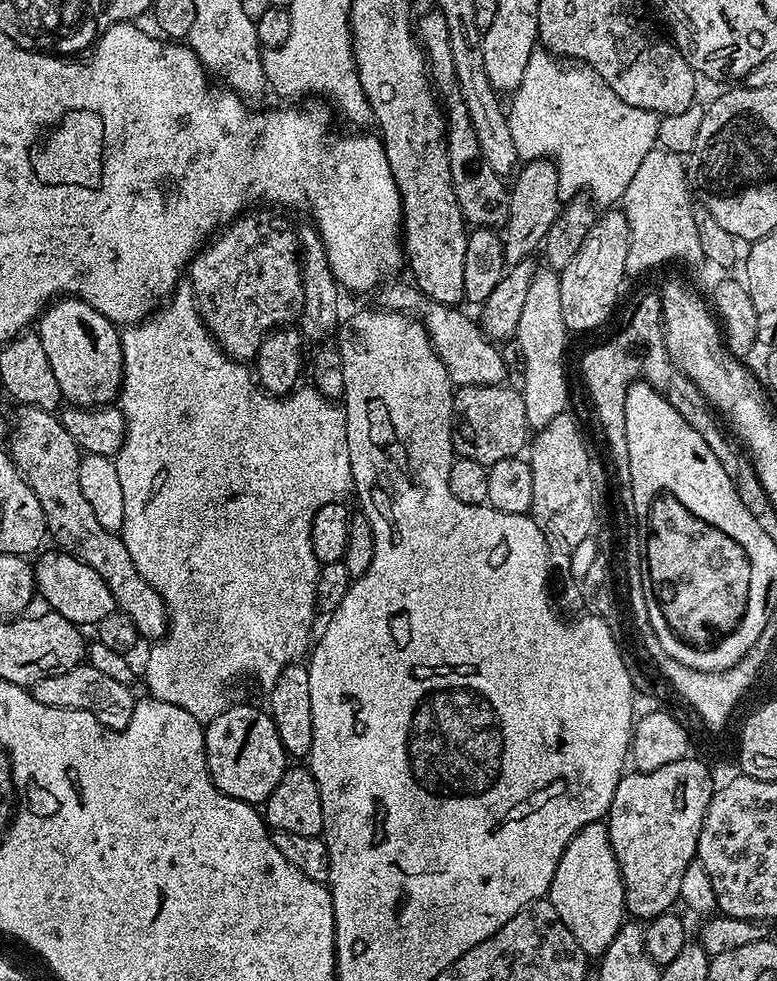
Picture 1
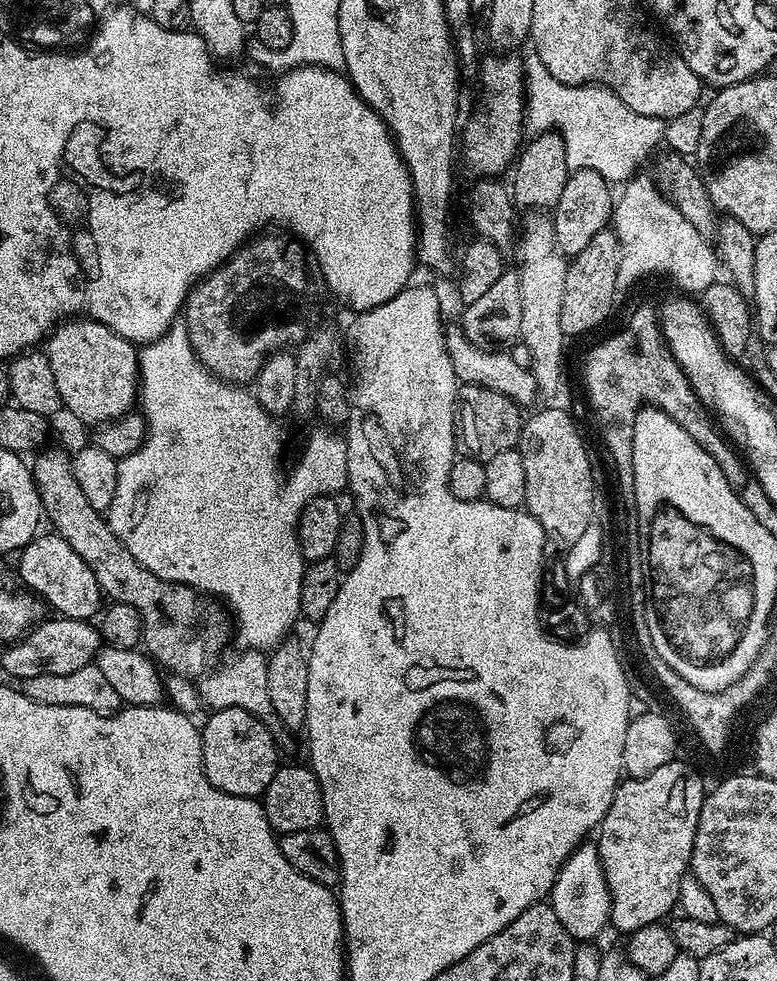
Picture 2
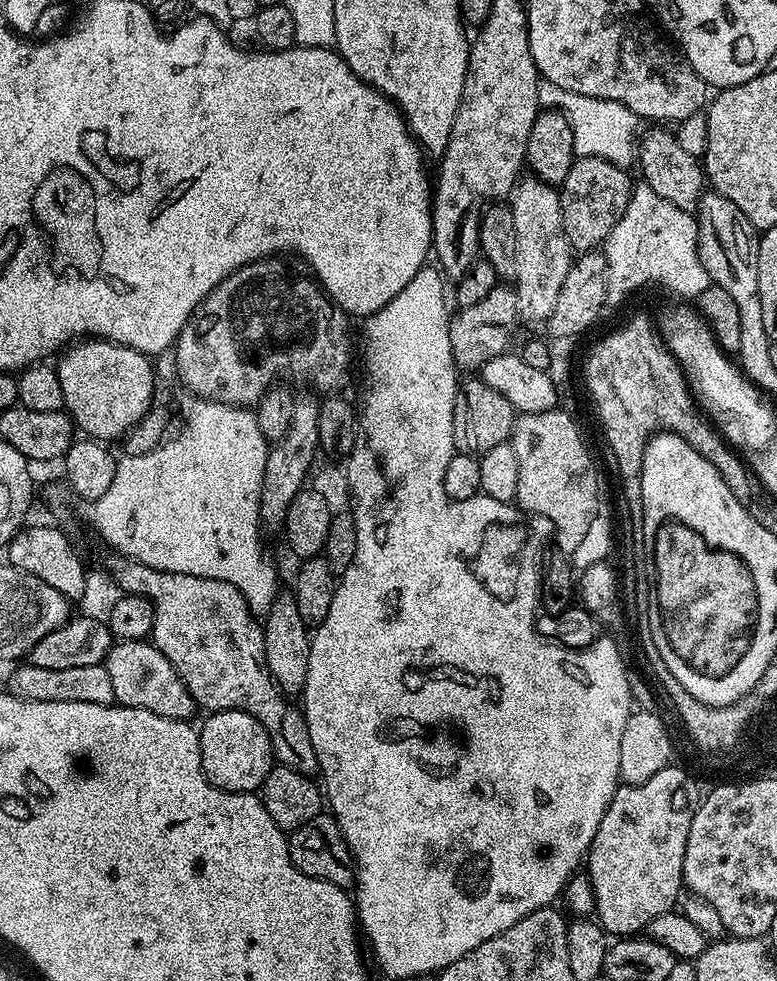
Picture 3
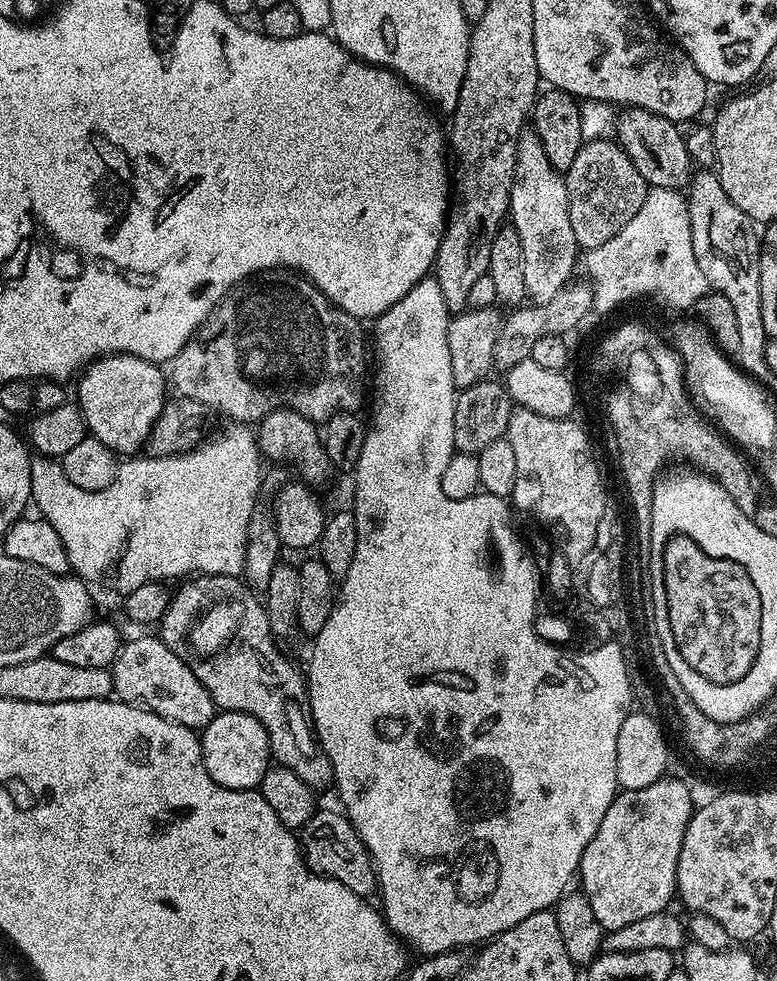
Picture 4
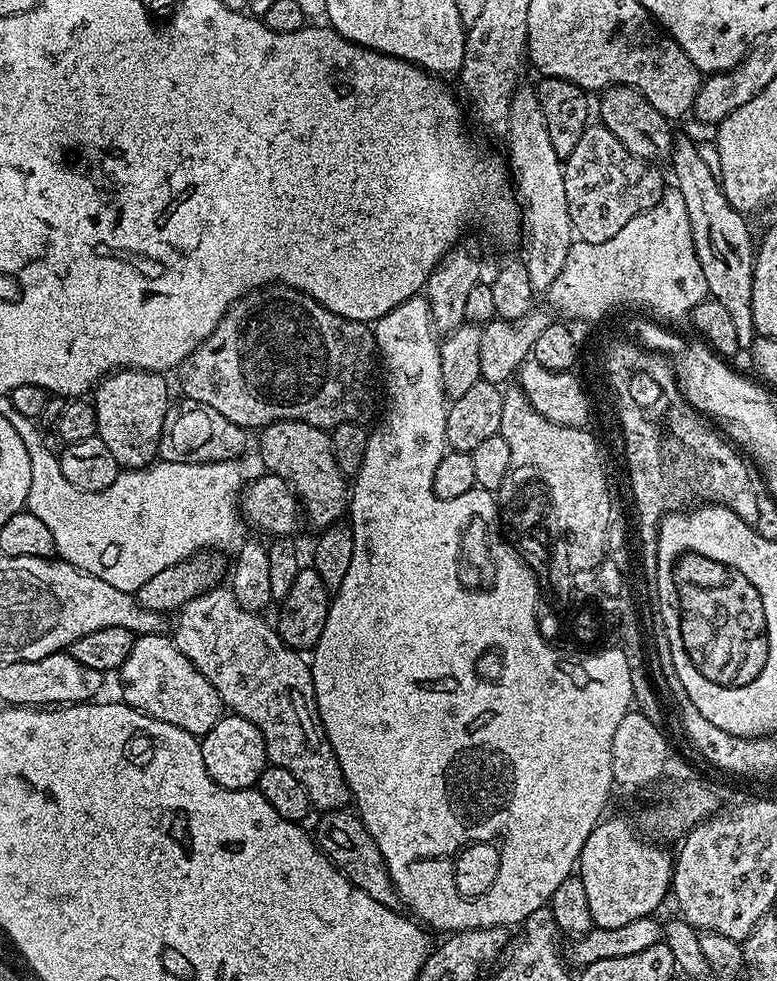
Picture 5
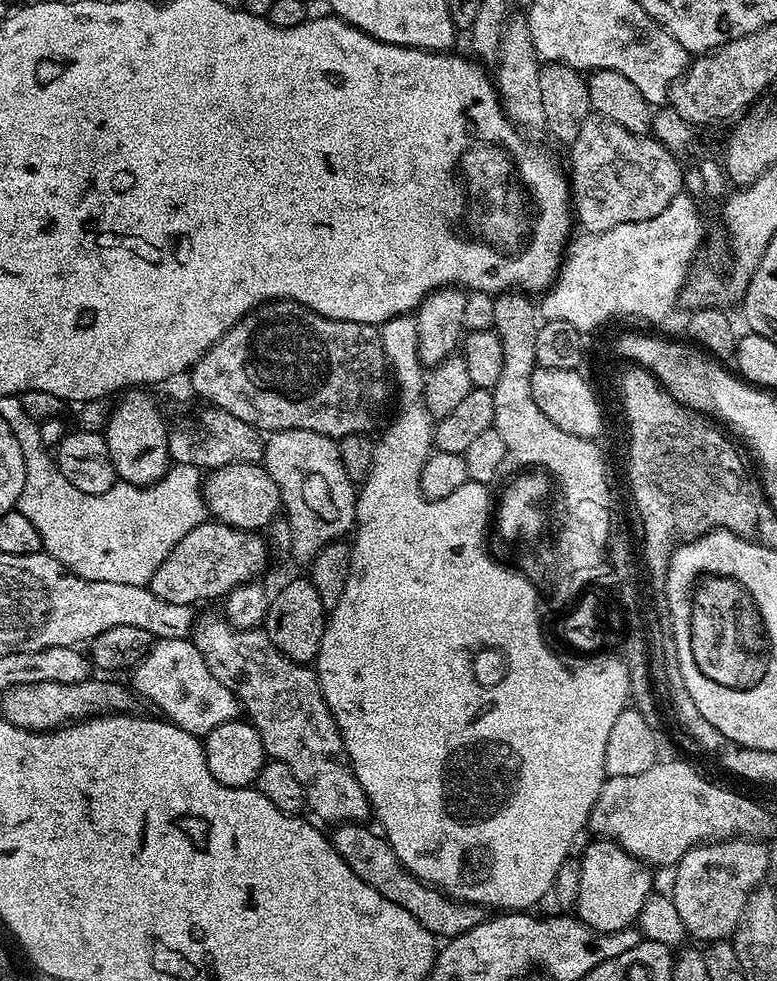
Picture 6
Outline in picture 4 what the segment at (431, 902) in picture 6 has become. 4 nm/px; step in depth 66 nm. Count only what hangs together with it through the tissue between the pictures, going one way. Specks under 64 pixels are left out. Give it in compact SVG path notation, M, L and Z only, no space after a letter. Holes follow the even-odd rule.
M318 810L310 818L310 822L306 822L303 828L299 829L298 839L304 863L319 876L328 876L332 880L342 882L342 886L354 890L354 894L365 898L375 897L378 892L378 881L376 868L372 864L372 855L366 850L362 838L358 838L358 830L354 830L343 811L335 811Z

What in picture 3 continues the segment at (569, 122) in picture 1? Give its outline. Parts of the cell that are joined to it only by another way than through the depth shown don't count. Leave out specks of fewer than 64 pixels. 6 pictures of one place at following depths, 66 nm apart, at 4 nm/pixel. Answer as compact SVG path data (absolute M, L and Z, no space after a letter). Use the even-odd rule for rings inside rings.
M542 82L539 86L539 100L543 107L558 108L566 114L571 130L574 131L577 157L600 157L623 168L628 166L631 158L633 161L638 146L640 120L628 107L612 99L567 92L562 87L547 82Z

